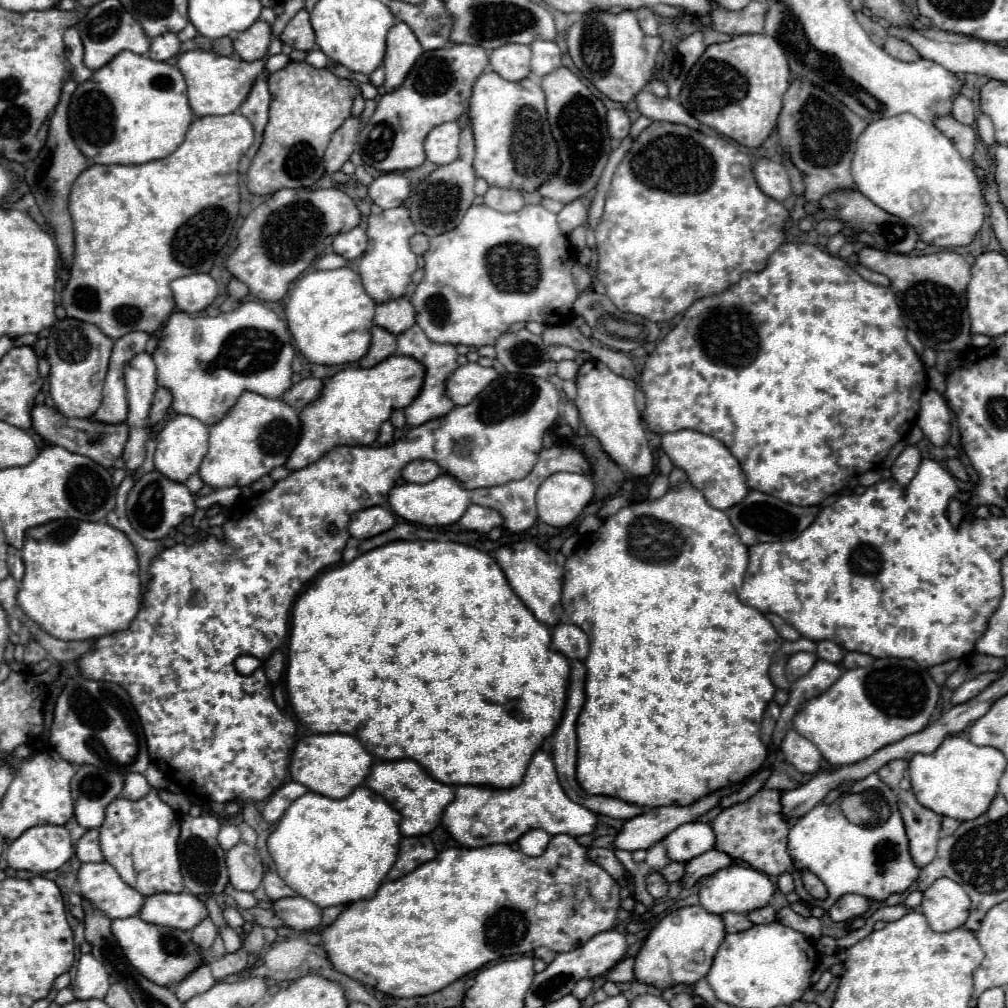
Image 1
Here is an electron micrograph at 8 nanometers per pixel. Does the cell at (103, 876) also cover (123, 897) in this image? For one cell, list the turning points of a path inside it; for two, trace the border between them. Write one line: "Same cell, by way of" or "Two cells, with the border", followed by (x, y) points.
Same cell, by way of (110, 888)

